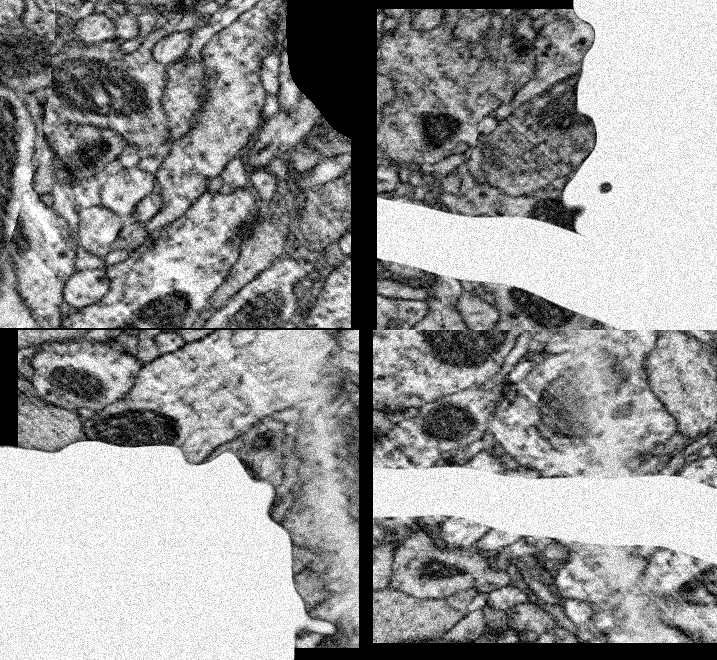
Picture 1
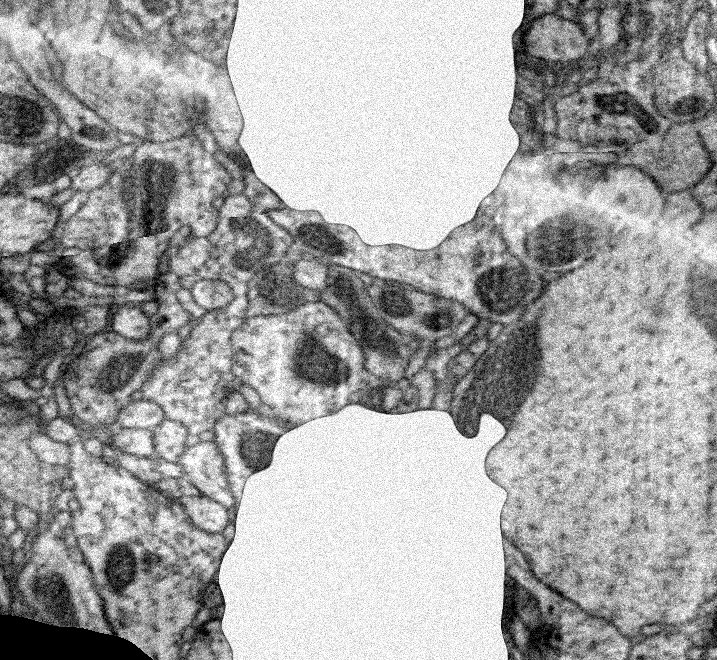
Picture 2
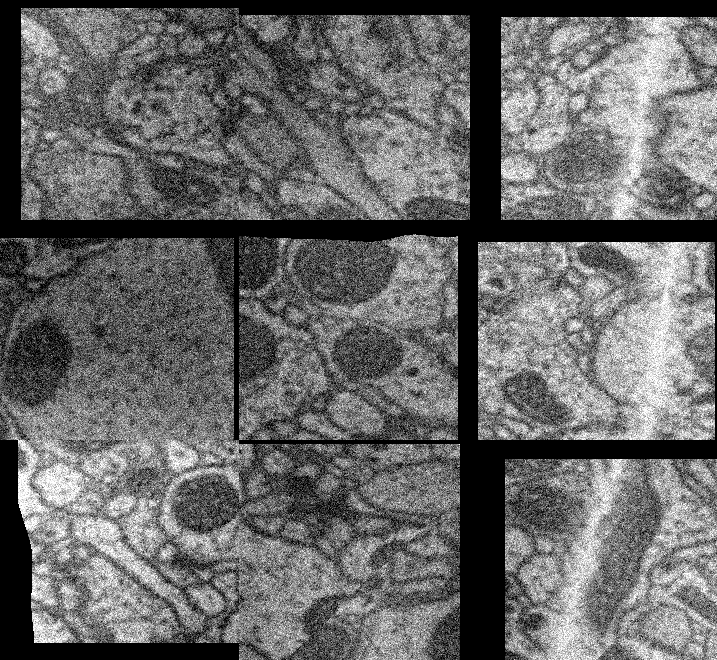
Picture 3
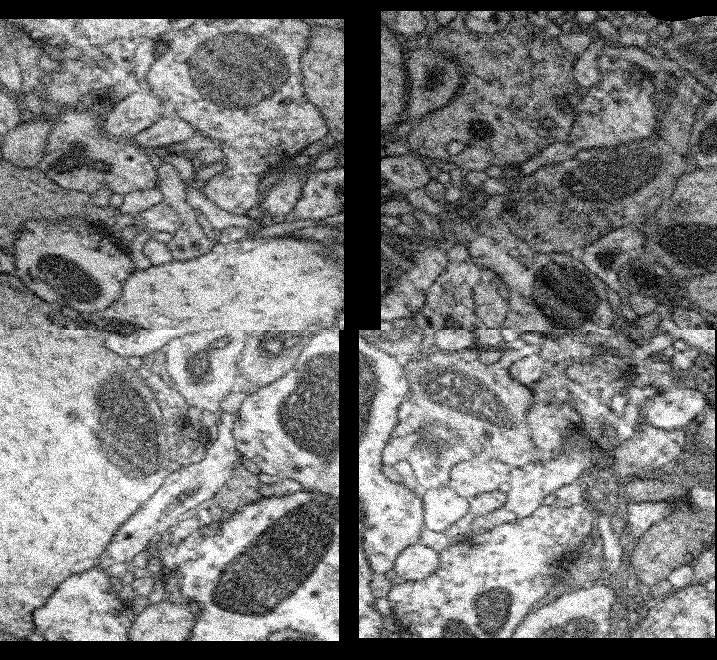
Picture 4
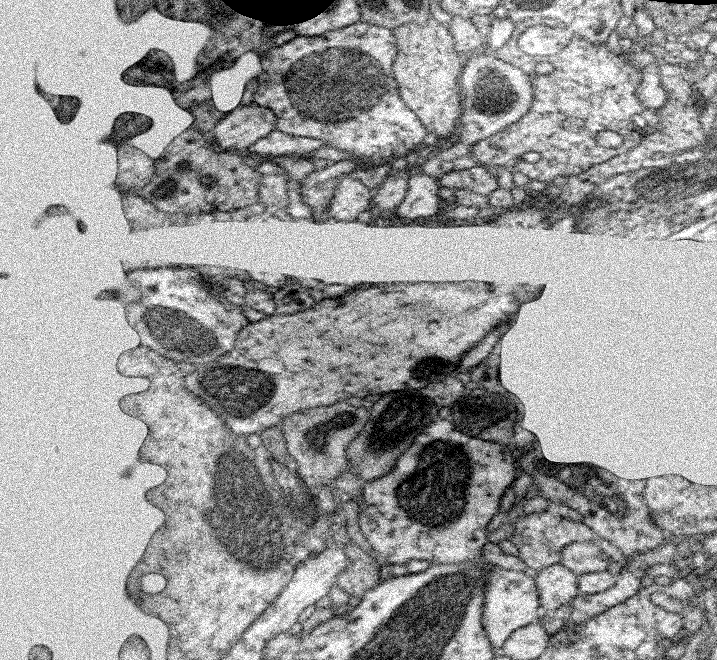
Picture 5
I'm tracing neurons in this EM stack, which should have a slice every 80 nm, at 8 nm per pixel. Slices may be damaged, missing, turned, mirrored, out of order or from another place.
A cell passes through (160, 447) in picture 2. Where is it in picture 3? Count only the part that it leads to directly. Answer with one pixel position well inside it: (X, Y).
(539, 576)

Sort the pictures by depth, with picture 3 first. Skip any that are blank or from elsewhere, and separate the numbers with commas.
3, 1, 4, 5, 2

